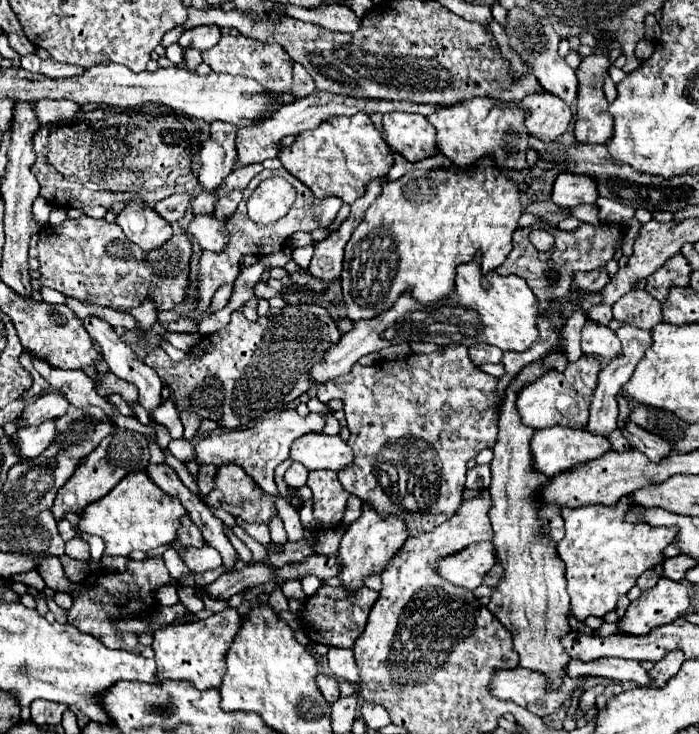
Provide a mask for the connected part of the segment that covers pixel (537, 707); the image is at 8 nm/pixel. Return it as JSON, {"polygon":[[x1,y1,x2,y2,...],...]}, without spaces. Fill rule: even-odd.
{"polygon":[[513,668,513,670,497,670,489,682,489,694,499,700,511,700,537,716,553,714,567,696,577,690,579,684,573,678,565,678,563,684,555,690,547,688,547,680,533,670]]}

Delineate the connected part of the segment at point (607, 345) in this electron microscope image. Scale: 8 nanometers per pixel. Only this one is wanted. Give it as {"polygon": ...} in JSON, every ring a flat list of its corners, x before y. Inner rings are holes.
{"polygon":[[587,320,585,326,583,326,581,348,583,348,585,354,603,356,607,360,619,356,619,352,621,352,621,344,619,344,617,334,611,328,601,326,593,320]]}

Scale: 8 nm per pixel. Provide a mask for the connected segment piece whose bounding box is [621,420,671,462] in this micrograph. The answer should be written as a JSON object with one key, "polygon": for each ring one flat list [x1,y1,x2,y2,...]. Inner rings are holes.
{"polygon":[[625,420,625,426,621,428,623,436,627,438,629,446,633,450,643,452,651,462,659,462,661,458,669,456,671,452,671,444,665,442,661,436,647,432,645,428,637,428,637,424,629,424,629,420]]}

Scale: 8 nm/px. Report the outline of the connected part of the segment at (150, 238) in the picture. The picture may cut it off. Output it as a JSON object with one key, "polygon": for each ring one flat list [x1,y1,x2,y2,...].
{"polygon":[[143,200,127,202,127,208,117,214,115,222,123,228,125,236,137,246,141,246,145,252,161,248,173,236,169,222,165,222]]}

